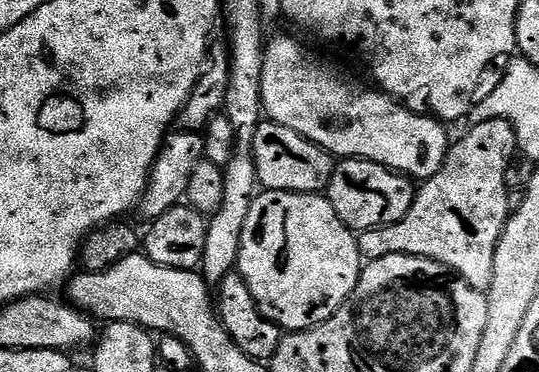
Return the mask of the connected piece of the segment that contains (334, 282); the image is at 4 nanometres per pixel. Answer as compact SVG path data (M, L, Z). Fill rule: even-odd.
M262 191L255 196L252 211L248 211L248 219L244 223L242 250L238 256L236 269L248 283L248 287L252 291L252 299L256 299L262 314L272 323L279 325L284 331L299 333L302 329L311 329L328 320L352 295L352 291L362 274L363 264L364 258L358 246L355 230L349 229L340 219L340 215L336 215L336 207L332 207L329 196L322 193L289 193L288 191Z

